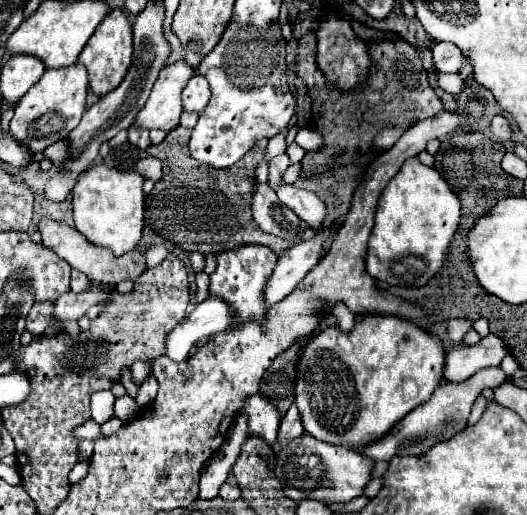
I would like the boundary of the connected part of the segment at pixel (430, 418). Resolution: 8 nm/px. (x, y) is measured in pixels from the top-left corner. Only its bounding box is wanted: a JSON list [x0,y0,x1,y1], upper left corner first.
[360,366,508,460]

